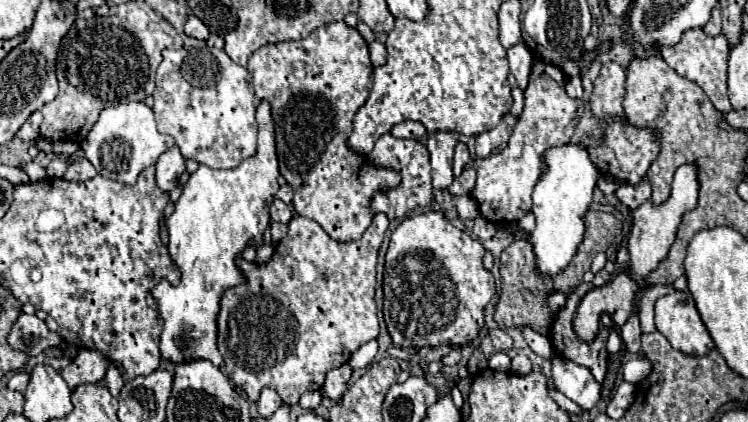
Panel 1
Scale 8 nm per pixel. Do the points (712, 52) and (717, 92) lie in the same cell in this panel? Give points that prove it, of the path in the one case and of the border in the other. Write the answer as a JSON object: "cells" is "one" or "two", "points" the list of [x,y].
{"cells":"one","points":[[720,90]]}

